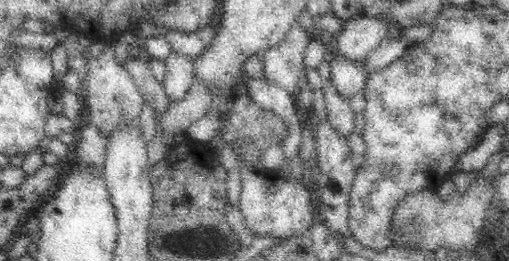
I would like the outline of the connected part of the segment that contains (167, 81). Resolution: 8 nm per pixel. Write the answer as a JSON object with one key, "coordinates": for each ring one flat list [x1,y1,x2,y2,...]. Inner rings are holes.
{"coordinates":[[173,52,165,60,167,65,167,74,162,80,165,96,167,97,169,107,179,102,194,81,194,70,191,59,187,59,178,52]]}

